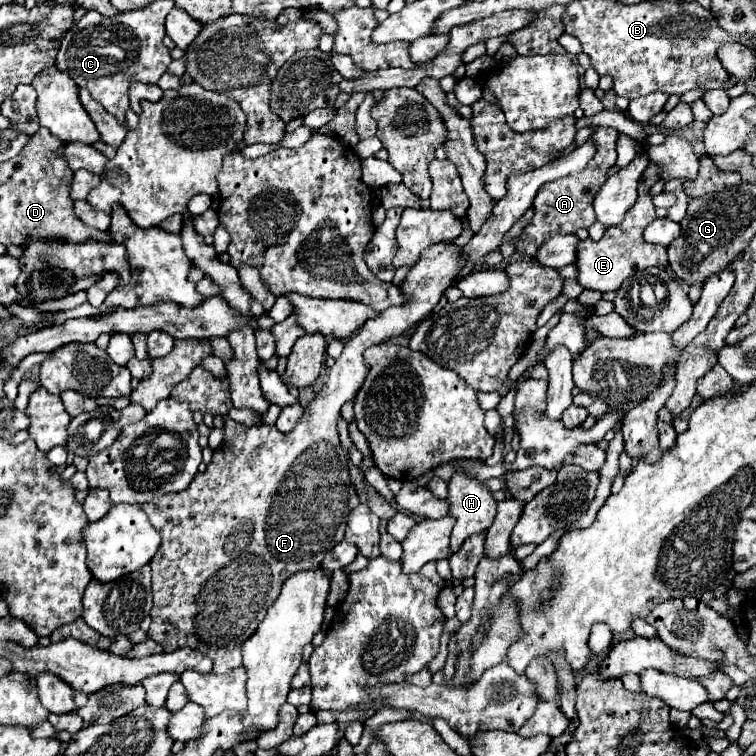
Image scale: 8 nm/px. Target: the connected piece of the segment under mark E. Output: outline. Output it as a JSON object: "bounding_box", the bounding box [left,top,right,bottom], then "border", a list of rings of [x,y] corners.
{"bounding_box":[576,162,668,292],"border":[[[650,162],[650,166],[642,174],[642,182],[638,186],[638,200],[632,206],[632,210],[626,214],[622,224],[610,226],[598,242],[594,242],[590,238],[578,242],[578,256],[576,256],[578,276],[576,276],[576,280],[584,288],[598,290],[598,292],[614,292],[614,290],[620,288],[620,284],[628,276],[632,276],[638,270],[644,270],[644,268],[650,268],[650,266],[658,266],[658,268],[668,266],[666,248],[656,246],[656,244],[648,244],[648,242],[644,242],[644,236],[642,236],[644,228],[656,218],[656,208],[652,204],[650,188],[658,180],[660,180],[660,166],[654,166],[654,162]]]}

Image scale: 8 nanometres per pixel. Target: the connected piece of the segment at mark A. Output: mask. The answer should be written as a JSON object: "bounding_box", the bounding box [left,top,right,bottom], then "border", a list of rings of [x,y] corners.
{"bounding_box":[516,128,618,258],"border":[[[596,128],[592,134],[592,140],[598,146],[596,156],[590,160],[586,170],[564,176],[558,180],[552,180],[540,188],[534,202],[534,218],[530,226],[526,226],[524,234],[516,240],[516,254],[532,258],[536,252],[536,246],[540,246],[544,240],[548,240],[554,234],[576,234],[580,228],[590,228],[596,222],[596,214],[592,208],[594,196],[598,194],[600,186],[608,180],[608,170],[616,164],[616,136],[618,130],[614,128]]]}

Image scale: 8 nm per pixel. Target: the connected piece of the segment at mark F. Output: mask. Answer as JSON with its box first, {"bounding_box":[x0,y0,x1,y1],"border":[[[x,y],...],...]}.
{"bounding_box":[142,242,464,674],"border":[[[450,242],[424,250],[420,262],[410,268],[402,284],[402,292],[412,296],[412,300],[380,312],[378,318],[368,320],[358,334],[348,338],[342,356],[330,368],[326,384],[316,394],[312,406],[304,412],[304,418],[296,430],[282,434],[276,426],[244,426],[224,418],[224,440],[220,448],[214,450],[214,458],[206,472],[196,476],[184,494],[166,494],[160,498],[160,502],[142,506],[152,526],[156,526],[162,536],[160,550],[150,560],[154,608],[150,612],[152,624],[148,638],[156,640],[164,652],[190,646],[192,650],[208,654],[214,660],[216,674],[234,670],[234,666],[240,666],[240,644],[256,632],[258,624],[266,616],[268,606],[280,594],[284,580],[296,572],[322,566],[326,552],[330,552],[332,546],[344,538],[346,516],[360,500],[350,482],[346,452],[340,446],[336,422],[342,404],[356,396],[368,374],[362,354],[366,348],[380,344],[390,336],[402,334],[410,326],[424,320],[440,302],[442,292],[460,274],[464,264],[462,248]]]}

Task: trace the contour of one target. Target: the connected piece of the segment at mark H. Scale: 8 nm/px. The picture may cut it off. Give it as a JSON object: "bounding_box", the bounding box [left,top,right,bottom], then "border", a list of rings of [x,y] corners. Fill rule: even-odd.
{"bounding_box":[448,474,496,554],"border":[[[454,474],[448,484],[448,504],[450,516],[456,518],[452,536],[450,536],[450,550],[456,554],[466,538],[472,534],[488,530],[496,516],[496,500],[492,492],[478,480],[466,474]]]}

